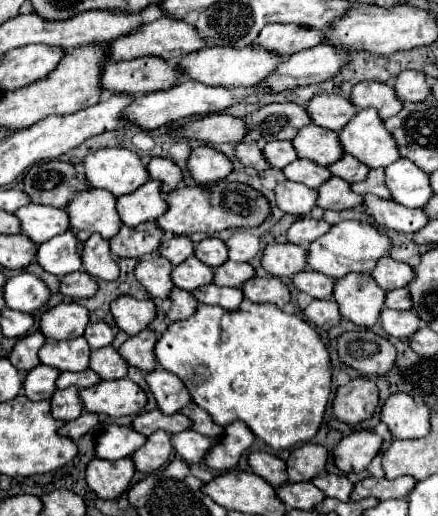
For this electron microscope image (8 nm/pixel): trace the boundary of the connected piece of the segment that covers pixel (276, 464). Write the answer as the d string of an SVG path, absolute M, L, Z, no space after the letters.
M265 451L251 453L249 455L249 465L257 475L261 475L275 489L279 489L279 485L285 485L289 481L285 461L271 455L271 453L265 453Z

